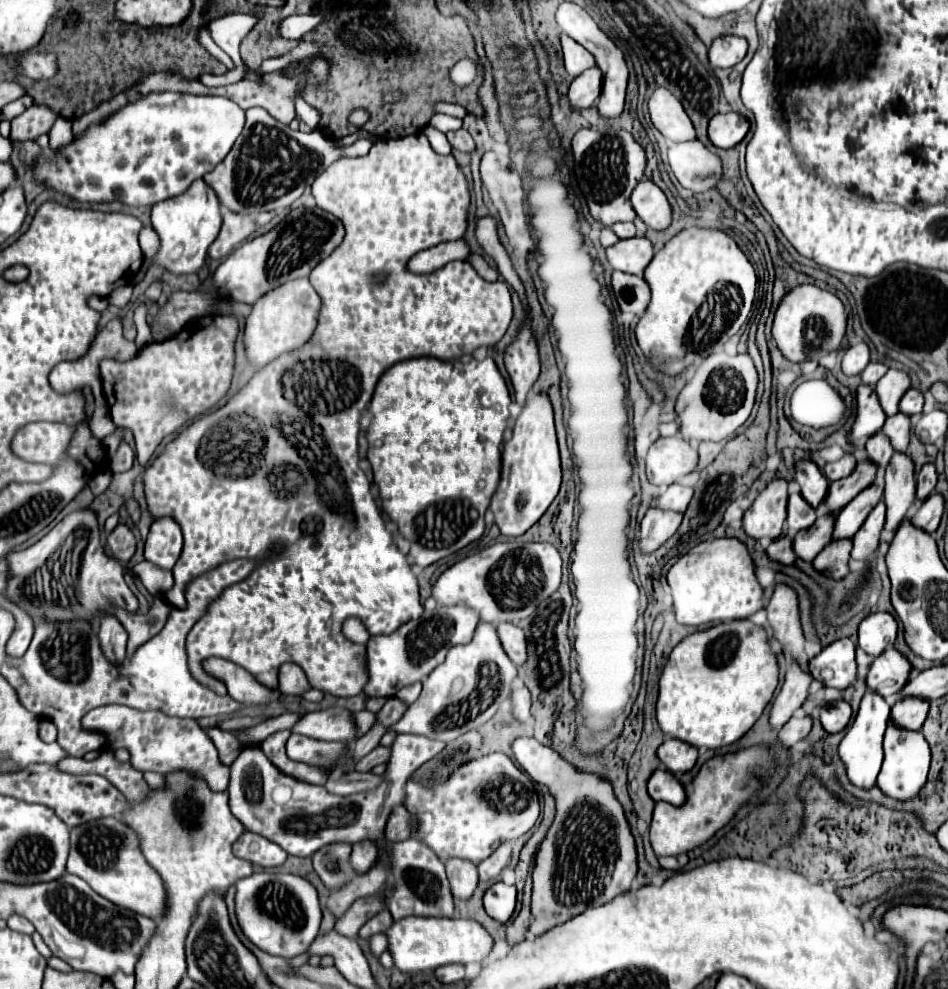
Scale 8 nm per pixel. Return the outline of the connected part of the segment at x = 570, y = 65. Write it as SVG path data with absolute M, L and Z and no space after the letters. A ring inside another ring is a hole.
M562 34L560 44L562 44L562 54L564 54L564 66L570 78L576 78L578 74L582 74L584 70L596 64L594 56L584 46L578 46L578 42L574 42L570 36Z

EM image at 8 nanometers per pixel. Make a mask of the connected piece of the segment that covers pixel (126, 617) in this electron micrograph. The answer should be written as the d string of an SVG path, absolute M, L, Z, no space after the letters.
M156 598L148 614L132 614L128 610L118 610L118 606L114 606L114 614L128 632L128 654L134 654L138 646L162 630L170 614L170 604L162 598Z

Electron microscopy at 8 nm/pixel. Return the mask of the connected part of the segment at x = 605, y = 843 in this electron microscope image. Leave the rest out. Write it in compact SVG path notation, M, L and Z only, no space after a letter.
M520 736L512 742L512 752L516 762L522 766L532 780L538 784L548 786L552 796L556 798L556 818L554 824L542 842L538 854L536 854L536 866L532 872L534 888L532 888L532 914L534 922L530 926L530 936L538 938L552 930L554 926L560 926L568 922L570 918L582 914L590 906L602 906L610 900L614 900L618 894L624 894L630 890L630 884L636 876L636 846L634 838L630 834L628 822L624 818L624 810L620 802L616 800L610 782L594 776L594 774L580 774L576 772L566 760L562 760L552 748L540 744L536 738Z

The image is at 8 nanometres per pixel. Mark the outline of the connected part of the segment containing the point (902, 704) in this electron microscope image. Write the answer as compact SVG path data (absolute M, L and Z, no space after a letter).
M900 698L892 706L892 722L906 730L920 730L926 720L928 706L930 704L922 698Z

